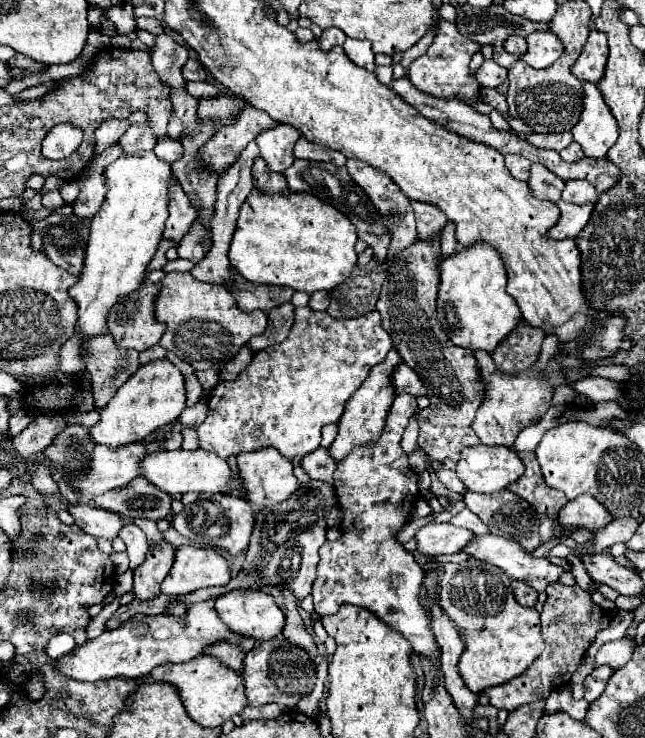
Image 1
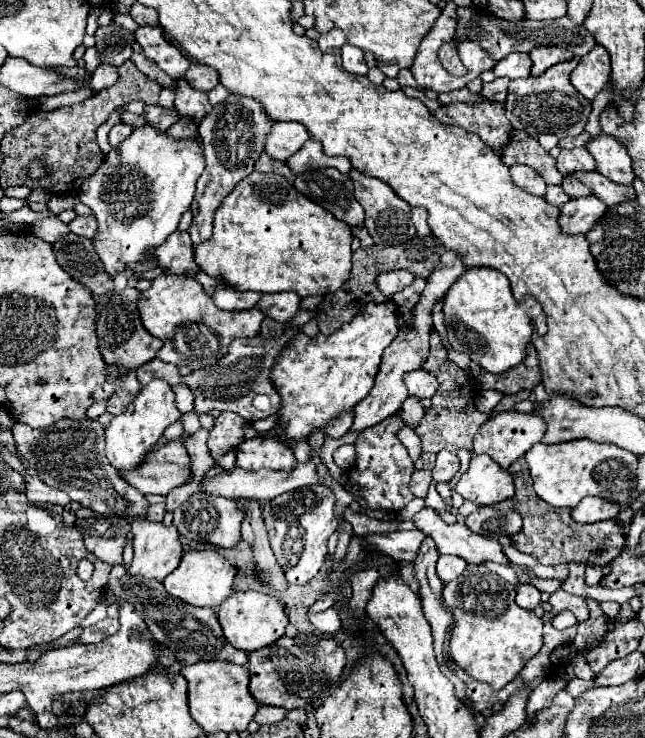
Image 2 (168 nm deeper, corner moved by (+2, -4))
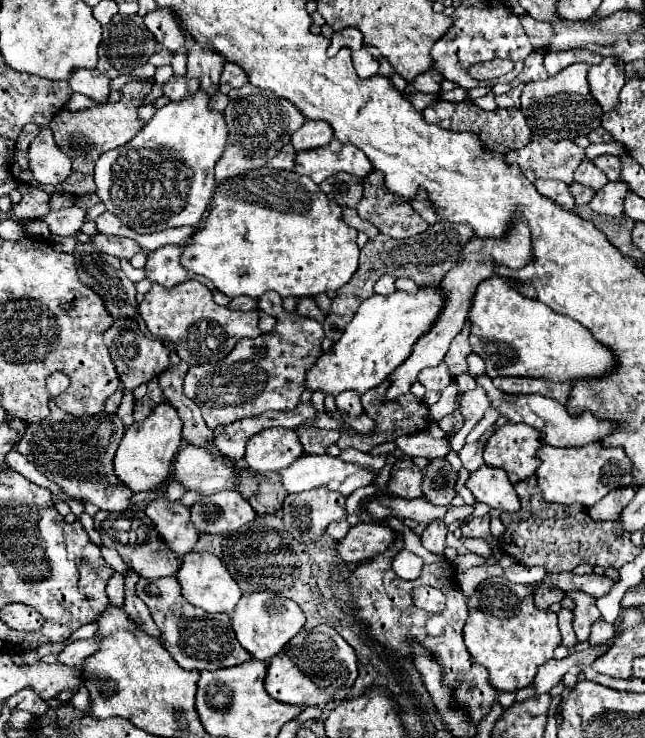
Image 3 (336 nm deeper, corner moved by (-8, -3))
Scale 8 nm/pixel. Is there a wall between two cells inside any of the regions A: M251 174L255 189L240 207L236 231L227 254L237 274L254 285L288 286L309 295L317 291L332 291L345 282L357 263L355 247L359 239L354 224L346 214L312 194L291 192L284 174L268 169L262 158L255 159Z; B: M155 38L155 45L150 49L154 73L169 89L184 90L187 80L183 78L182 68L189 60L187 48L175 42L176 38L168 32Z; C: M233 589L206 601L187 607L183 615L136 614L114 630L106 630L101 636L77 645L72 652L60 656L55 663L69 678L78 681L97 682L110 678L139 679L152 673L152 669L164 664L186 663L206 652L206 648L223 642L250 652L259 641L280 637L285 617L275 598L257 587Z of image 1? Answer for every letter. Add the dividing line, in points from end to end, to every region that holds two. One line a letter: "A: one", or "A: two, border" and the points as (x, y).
A: two, border (255, 189), (269, 194), (290, 192)
B: one
C: two, border (215, 599), (214, 609), (221, 621), (241, 636), (249, 636), (257, 642)

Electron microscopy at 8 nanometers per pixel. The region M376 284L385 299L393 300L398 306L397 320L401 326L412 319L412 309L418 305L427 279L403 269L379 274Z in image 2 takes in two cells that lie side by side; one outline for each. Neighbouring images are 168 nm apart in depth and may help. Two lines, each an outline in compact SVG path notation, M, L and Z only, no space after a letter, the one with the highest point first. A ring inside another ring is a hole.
M393 270L390 272L383 272L376 277L376 284L378 290L382 292L385 299L391 299L397 292L401 292L407 288L414 281L415 275L408 270Z
M414 277L410 286L391 296L391 300L398 306L397 320L400 326L412 319L412 309L418 305L426 284L427 279Z

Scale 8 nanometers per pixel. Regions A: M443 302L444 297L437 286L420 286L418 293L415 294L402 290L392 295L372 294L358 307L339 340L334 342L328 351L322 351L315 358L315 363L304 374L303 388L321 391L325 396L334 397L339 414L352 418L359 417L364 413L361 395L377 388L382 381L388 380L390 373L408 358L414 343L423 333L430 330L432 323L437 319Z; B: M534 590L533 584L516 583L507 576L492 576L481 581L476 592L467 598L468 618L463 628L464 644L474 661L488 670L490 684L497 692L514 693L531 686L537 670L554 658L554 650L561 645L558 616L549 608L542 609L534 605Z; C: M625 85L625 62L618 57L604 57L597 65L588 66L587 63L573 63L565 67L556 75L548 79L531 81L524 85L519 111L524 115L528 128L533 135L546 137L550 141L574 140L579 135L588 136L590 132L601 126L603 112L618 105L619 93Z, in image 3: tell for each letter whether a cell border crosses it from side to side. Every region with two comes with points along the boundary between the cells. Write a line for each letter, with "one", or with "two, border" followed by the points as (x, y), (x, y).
A: two, border (360, 396), (354, 391), (344, 391), (334, 397)
B: one
C: two, border (589, 66), (586, 74), (589, 93), (603, 111)

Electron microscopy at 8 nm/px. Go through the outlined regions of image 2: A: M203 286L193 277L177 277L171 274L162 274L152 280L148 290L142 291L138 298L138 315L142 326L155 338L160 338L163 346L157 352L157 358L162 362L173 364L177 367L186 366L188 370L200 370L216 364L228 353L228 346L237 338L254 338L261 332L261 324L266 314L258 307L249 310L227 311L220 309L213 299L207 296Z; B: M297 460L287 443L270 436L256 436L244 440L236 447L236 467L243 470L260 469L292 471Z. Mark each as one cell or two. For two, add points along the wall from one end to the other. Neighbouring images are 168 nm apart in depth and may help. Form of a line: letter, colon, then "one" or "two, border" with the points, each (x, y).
A: one
B: one

